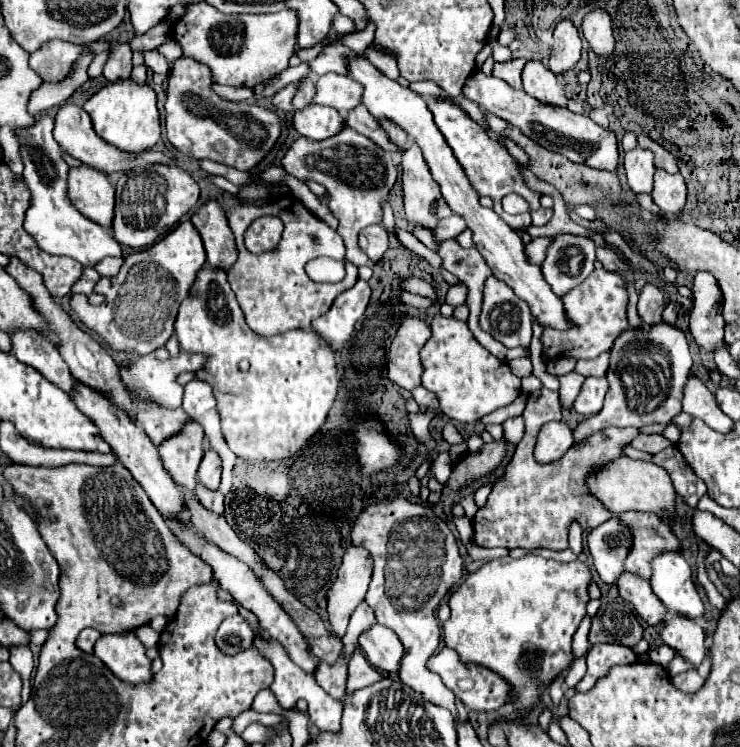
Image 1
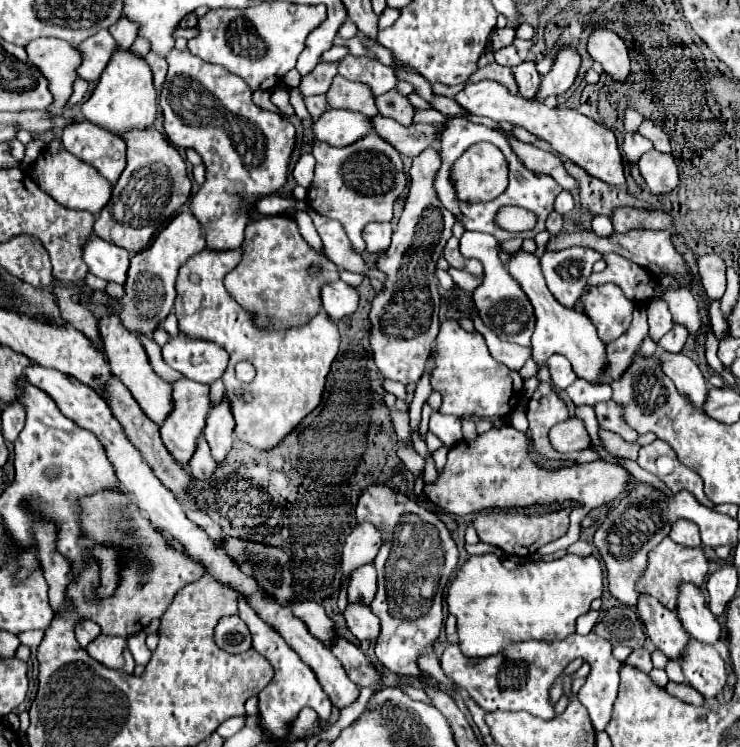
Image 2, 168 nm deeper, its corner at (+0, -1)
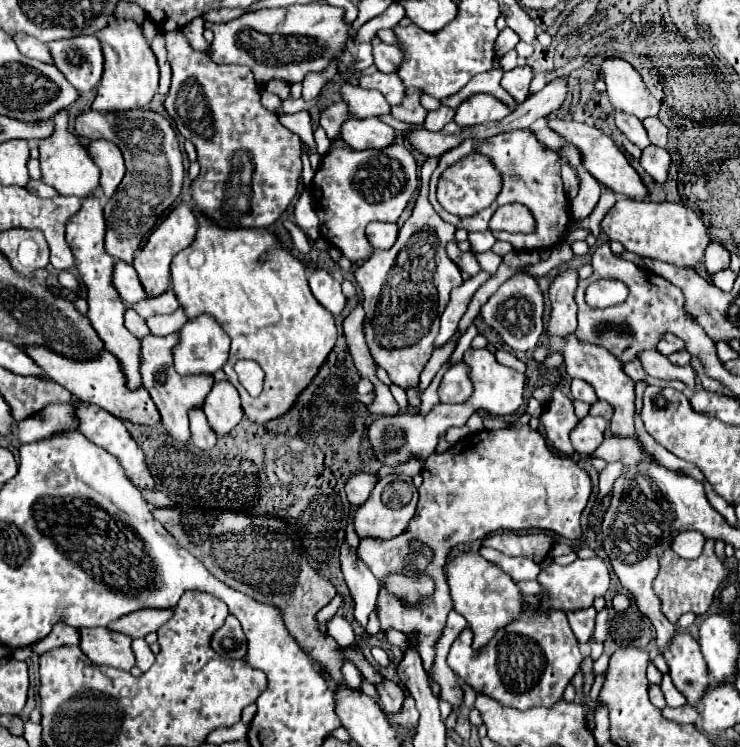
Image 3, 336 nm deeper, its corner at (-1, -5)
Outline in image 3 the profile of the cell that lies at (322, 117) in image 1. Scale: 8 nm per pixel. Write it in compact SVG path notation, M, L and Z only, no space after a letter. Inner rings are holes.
M378 117L346 119L340 129L340 139L350 149L384 149L396 141L400 133L382 123Z

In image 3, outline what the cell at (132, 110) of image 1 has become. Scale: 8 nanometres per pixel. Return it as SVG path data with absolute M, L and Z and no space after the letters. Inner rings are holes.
M112 19L106 29L96 35L104 51L104 75L98 87L98 95L92 103L94 111L128 111L146 107L158 93L158 65L156 57L146 43L142 29L134 21Z

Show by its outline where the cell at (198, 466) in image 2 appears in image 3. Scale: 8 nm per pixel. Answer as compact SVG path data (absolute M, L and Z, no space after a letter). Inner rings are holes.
M192 409L190 411L190 431L192 431L192 443L198 449L206 451L206 449L212 449L216 445L216 435L210 429L202 409Z

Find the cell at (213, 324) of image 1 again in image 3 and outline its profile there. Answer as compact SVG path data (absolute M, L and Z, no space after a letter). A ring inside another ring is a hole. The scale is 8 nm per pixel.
M198 215L198 223L200 227L194 243L172 259L172 289L188 319L210 315L230 335L232 347L230 347L228 363L224 365L224 373L242 397L244 415L252 423L264 425L288 413L296 397L300 397L300 393L312 383L312 377L318 375L322 363L326 361L328 353L334 349L338 339L334 315L328 313L312 297L302 261L290 251L286 251L276 241L276 237L268 233L268 229L222 229L214 225L210 219L200 215ZM240 359L256 361L266 373L264 391L256 399L250 397L246 389L238 383L238 377L234 373L234 363Z

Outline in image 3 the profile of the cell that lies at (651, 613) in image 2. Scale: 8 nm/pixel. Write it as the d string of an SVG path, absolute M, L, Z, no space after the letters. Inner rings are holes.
M678 633L662 655L670 667L674 685L686 695L690 705L700 707L700 697L704 695L704 689L710 681L698 641L688 633Z

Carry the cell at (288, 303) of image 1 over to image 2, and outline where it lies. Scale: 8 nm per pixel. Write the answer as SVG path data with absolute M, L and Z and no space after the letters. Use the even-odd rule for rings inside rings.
M283 215L251 221L245 229L243 251L241 263L225 277L225 287L239 305L259 315L259 325L283 329L309 321L321 309L321 285L339 279L337 265L313 251L301 237L297 223ZM309 267L317 267L319 273L309 275Z

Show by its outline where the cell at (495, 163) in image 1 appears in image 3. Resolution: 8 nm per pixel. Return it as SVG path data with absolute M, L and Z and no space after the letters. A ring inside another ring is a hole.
M528 129L498 133L496 137L490 137L488 141L484 141L484 155L488 155L496 163L496 167L500 169L502 179L504 179L506 185L502 185L502 191L500 191L498 199L488 209L480 211L478 215L456 217L456 215L444 211L444 207L438 203L438 199L436 199L436 183L438 183L440 173L448 165L452 165L454 161L458 161L460 157L464 157L470 151L474 151L474 141L464 141L464 145L458 145L456 149L450 149L448 153L444 153L440 157L440 165L432 173L432 179L430 179L430 203L434 205L436 213L444 221L456 225L456 229L466 229L468 233L472 233L472 231L486 231L488 229L488 221L490 221L492 213L496 211L496 207L500 207L504 203L510 203L510 201L520 201L520 203L524 203L532 211L532 215L536 219L536 231L532 235L514 235L514 233L494 231L494 237L498 241L512 243L516 251L528 251L528 249L542 251L542 249L554 247L560 241L560 235L568 229L568 223L570 223L568 199L566 199L564 187L562 187L562 179L560 179L560 157L558 157L558 153L554 153L550 149L544 149L544 145L540 141L536 141L534 133L528 131Z

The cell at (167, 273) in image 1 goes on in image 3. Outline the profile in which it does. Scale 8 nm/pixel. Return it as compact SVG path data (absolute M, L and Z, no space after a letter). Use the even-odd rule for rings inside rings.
M178 205L148 237L148 243L136 253L132 265L140 277L140 283L144 285L144 291L150 297L158 297L160 293L164 293L164 289L170 287L170 263L176 253L180 253L182 249L192 245L192 241L196 239L196 231L198 231L198 219L192 213L192 209L186 205Z

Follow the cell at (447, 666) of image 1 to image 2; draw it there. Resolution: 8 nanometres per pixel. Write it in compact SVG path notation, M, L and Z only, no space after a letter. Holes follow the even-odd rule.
M573 633L563 641L553 643L533 639L519 641L505 647L503 653L481 659L465 657L459 645L455 643L443 651L441 667L445 675L453 679L455 685L465 689L471 695L471 699L475 699L475 703L481 705L485 711L527 711L535 717L551 719L555 717L555 711L549 701L549 689L563 673L563 669L577 657L583 657L587 663L591 663L587 681L578 692L577 698L586 707L595 731L604 731L611 719L613 703L617 699L619 669L623 663L613 659L611 643L607 643L603 637L595 633L589 633L585 637Z

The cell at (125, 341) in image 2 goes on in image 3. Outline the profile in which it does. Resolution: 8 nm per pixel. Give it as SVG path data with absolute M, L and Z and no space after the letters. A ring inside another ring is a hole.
M88 197L82 201L82 209L72 217L66 225L66 241L72 247L72 253L76 257L76 267L80 271L80 281L88 291L88 319L92 327L96 329L98 337L104 341L104 349L110 351L118 361L120 369L124 369L124 377L128 381L128 389L140 389L140 341L124 327L124 311L126 305L116 293L112 285L112 267L114 259L104 249L104 217L102 217L102 199L100 197Z

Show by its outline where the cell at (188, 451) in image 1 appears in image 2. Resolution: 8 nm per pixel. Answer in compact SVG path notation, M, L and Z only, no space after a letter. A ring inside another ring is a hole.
M177 379L171 383L171 387L173 387L173 393L171 393L173 409L161 425L161 437L163 437L163 443L167 445L167 449L171 451L171 455L175 457L175 461L181 465L187 465L191 455L195 453L197 437L203 433L205 417L211 409L209 385L203 385L203 383L197 383L191 379Z

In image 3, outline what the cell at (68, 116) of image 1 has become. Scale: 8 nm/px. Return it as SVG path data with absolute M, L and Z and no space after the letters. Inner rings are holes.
M90 141L86 145L86 151L90 153L92 161L100 167L100 187L106 197L112 197L116 187L120 185L124 177L124 157L118 149L118 145L112 145L110 141Z

